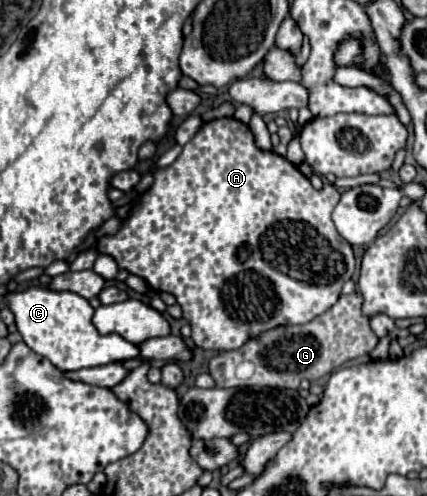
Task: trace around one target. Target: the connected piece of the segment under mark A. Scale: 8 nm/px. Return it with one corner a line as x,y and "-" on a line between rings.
234,117
230,119
212,119
202,123
200,131
182,147
182,153
178,159
166,167
158,169
154,173
154,183
152,187
140,197
140,201
132,207
126,219
122,219
120,229
114,235
104,235
96,243
96,251
102,255
110,255
118,269
124,269
132,275
142,277
154,291
166,291
172,293
182,307
184,319
192,327
192,341
202,347
202,349
218,349
218,351
230,351
242,347
250,337
258,337
260,333
274,329
278,325
300,325
316,319
324,311
328,311
340,297
342,285
352,277
354,273
354,253
352,245
342,239
332,223
332,211
340,201
340,193
334,189
334,185
324,183
320,191
312,187
312,183
300,173
296,165
292,165
286,157
280,157
272,151
262,151
256,147
254,135
250,127

